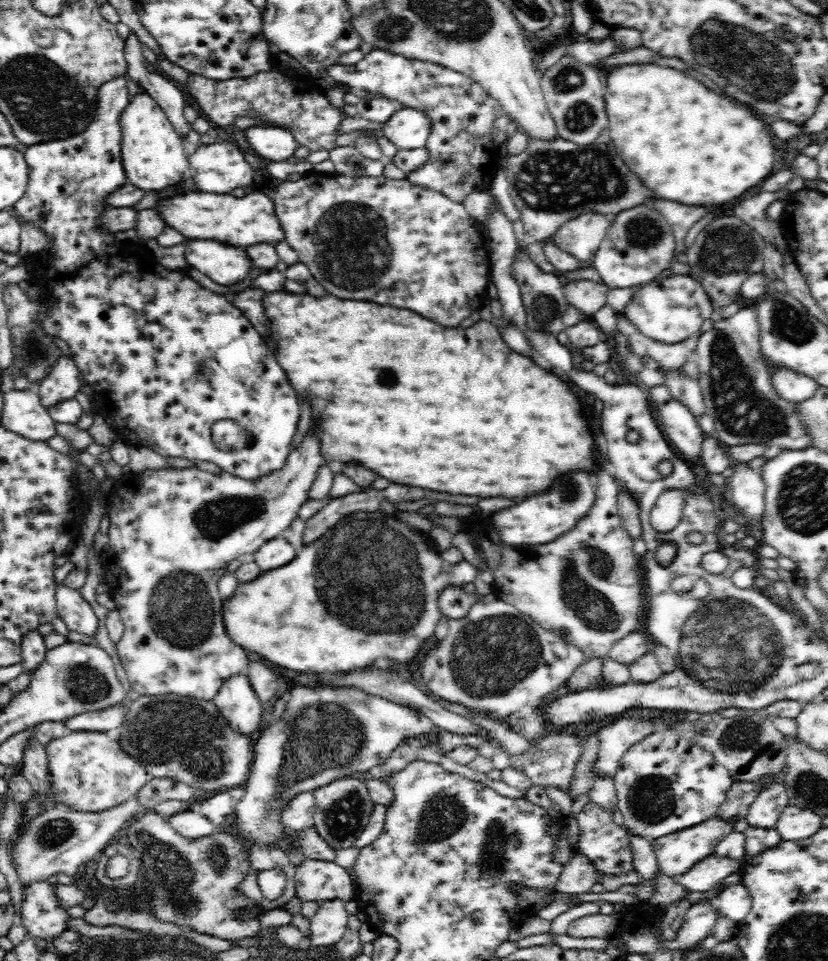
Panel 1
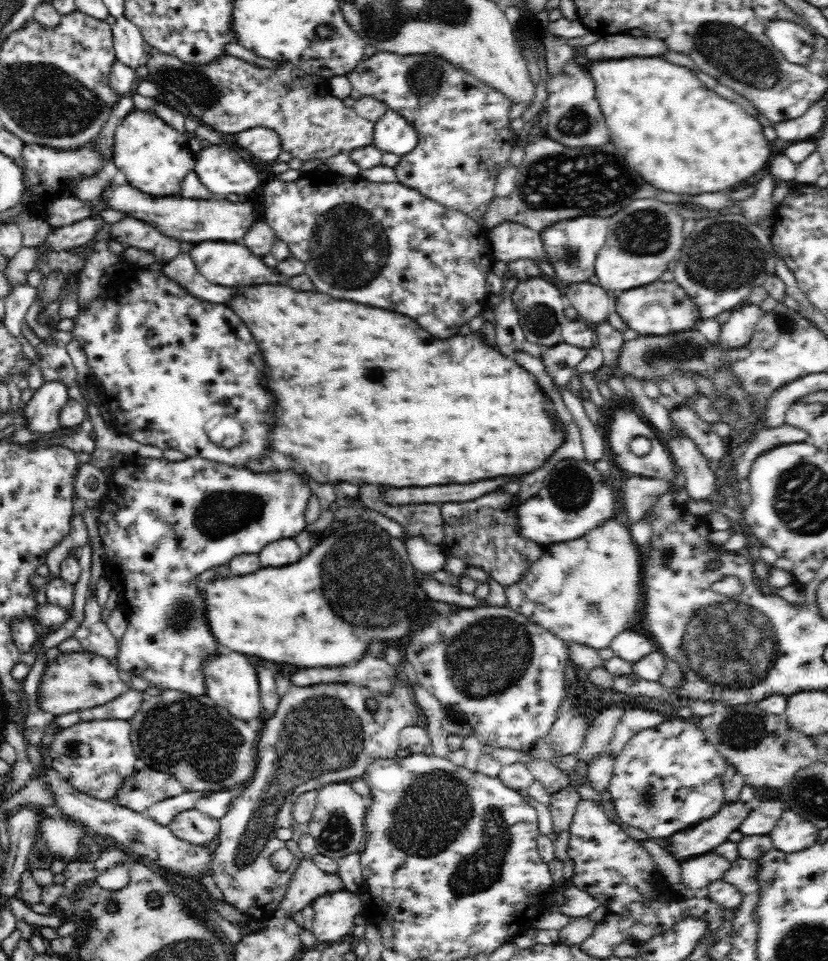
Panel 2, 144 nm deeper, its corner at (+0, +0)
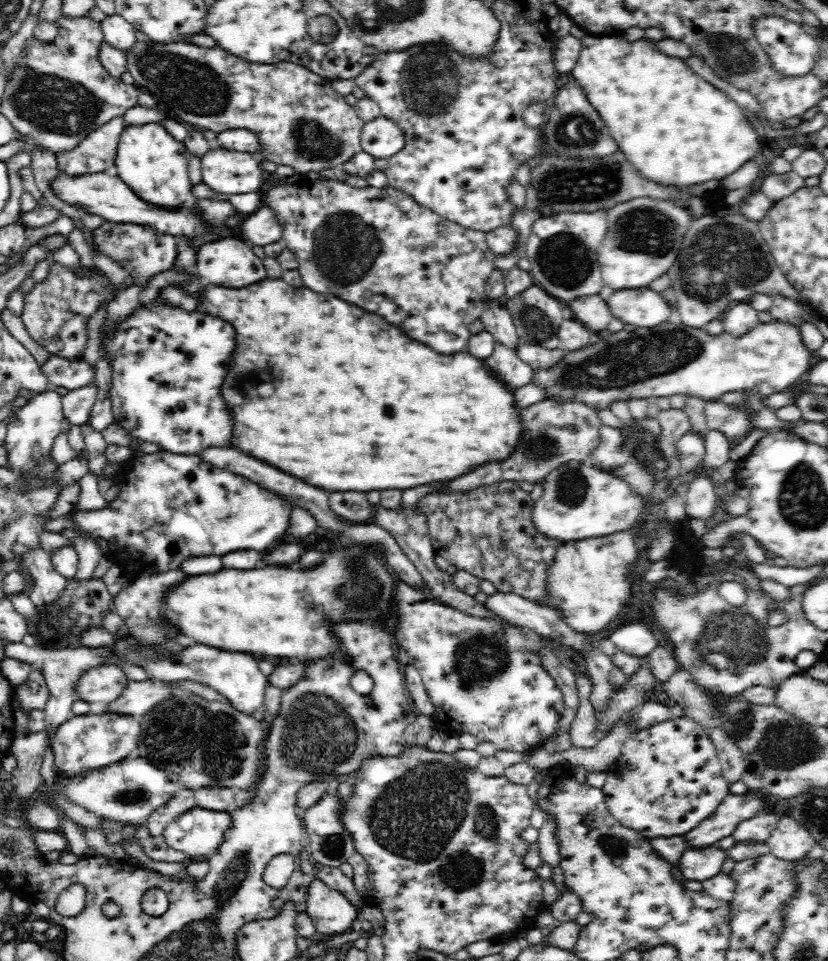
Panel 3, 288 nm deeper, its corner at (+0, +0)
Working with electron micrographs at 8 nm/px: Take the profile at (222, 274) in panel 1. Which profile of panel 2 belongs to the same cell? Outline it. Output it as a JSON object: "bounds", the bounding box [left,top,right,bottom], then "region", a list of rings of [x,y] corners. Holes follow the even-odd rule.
{"bounds":[190,242,278,286],"region":[[[202,242],[194,244],[190,252],[198,272],[206,276],[210,282],[220,284],[220,286],[250,286],[250,284],[268,284],[276,282],[278,276],[256,256],[248,246],[238,244],[238,242]]]}

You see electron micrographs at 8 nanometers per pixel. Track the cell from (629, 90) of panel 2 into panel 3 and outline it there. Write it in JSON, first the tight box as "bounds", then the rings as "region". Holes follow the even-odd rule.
{"bounds":[568,34,762,186],"region":[[[586,34],[582,38],[582,50],[580,50],[580,56],[576,60],[576,66],[572,68],[572,72],[568,74],[570,80],[578,82],[578,86],[586,92],[586,98],[590,100],[592,108],[602,116],[602,120],[606,122],[610,134],[614,136],[614,140],[620,144],[620,150],[624,152],[624,156],[628,158],[630,164],[636,166],[636,170],[642,174],[642,176],[648,176],[650,180],[654,182],[662,182],[662,184],[682,184],[682,186],[688,186],[688,184],[700,184],[700,182],[706,182],[706,180],[714,180],[714,178],[724,178],[728,174],[732,174],[738,166],[742,166],[744,162],[752,160],[756,152],[760,152],[760,142],[762,138],[756,136],[756,132],[752,130],[750,122],[746,120],[746,114],[744,114],[744,108],[740,108],[736,102],[732,102],[724,92],[716,90],[712,84],[708,84],[702,76],[698,76],[688,60],[680,60],[680,58],[672,58],[664,52],[660,52],[656,48],[656,42],[650,40],[650,38],[644,38],[644,40],[626,40],[622,38],[620,34],[618,36],[596,36],[596,34]]]}

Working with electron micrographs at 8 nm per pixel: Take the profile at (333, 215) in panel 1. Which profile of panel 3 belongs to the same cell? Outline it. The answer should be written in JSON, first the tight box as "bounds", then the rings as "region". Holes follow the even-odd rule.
{"bounds":[264,180,496,354],"region":[[[304,180],[302,186],[272,188],[264,200],[282,222],[282,240],[300,262],[298,270],[304,286],[320,294],[334,294],[348,304],[382,316],[410,340],[426,344],[438,354],[468,352],[468,340],[472,338],[468,328],[480,320],[486,308],[486,280],[496,270],[496,254],[488,248],[486,232],[442,220],[394,188],[378,190],[368,186],[362,190],[336,180],[318,184]]]}

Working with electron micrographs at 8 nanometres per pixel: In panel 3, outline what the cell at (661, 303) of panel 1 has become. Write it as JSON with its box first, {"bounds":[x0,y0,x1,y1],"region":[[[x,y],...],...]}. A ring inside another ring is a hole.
{"bounds":[608,288,672,328],"region":[[[648,288],[614,292],[608,298],[608,306],[614,318],[620,318],[624,324],[632,324],[636,328],[640,326],[650,328],[650,326],[668,322],[672,314],[672,310],[664,304],[660,294]]]}

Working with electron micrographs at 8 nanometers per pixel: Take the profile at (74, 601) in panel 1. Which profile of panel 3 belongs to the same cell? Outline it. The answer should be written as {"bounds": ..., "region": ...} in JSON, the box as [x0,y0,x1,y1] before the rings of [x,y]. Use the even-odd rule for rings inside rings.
{"bounds":[18,548,68,606],"region":[[[30,548],[28,552],[24,552],[18,558],[18,564],[22,570],[28,572],[30,576],[30,600],[36,606],[44,606],[52,600],[56,600],[56,596],[66,588],[68,578],[62,576],[54,564],[52,564],[52,556],[44,550],[44,548]]]}

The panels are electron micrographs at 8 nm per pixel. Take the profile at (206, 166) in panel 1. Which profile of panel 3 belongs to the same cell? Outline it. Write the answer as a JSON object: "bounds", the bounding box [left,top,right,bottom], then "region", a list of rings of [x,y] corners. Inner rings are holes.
{"bounds":[202,148,264,194],"region":[[[214,148],[202,158],[202,172],[204,172],[202,180],[216,194],[248,194],[248,192],[260,194],[260,188],[264,184],[264,172],[260,168],[260,162],[262,158],[252,152]]]}

